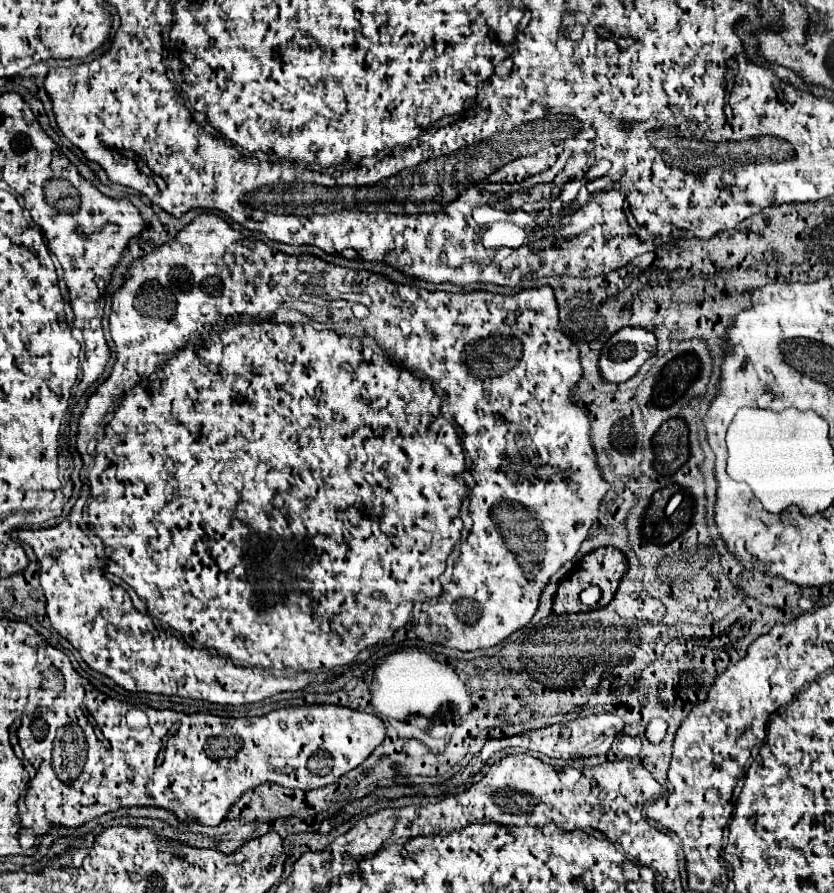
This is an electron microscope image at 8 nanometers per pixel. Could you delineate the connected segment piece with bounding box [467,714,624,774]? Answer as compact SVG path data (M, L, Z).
M592 714L586 718L578 718L572 722L562 722L562 724L552 724L548 728L540 728L540 730L532 730L528 734L522 736L512 736L512 738L500 738L500 740L488 740L486 746L482 748L482 752L478 752L473 756L467 768L470 773L476 773L489 758L504 748L524 748L528 752L538 752L550 758L590 758L590 756L600 756L606 754L612 746L612 742L624 732L624 722L614 716L614 714Z

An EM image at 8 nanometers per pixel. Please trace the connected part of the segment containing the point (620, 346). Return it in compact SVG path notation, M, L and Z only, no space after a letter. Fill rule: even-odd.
M622 328L604 346L600 370L608 382L624 382L632 378L640 366L656 354L658 340L646 328Z

